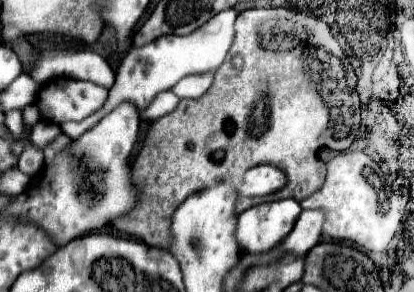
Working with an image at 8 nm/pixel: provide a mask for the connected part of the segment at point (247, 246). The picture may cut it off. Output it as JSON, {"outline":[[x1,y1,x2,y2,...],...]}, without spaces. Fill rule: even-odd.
{"outline":[[283,199,283,201,255,205,255,207,243,211,239,215,239,221,237,221,237,241,249,253,271,251,273,247,277,247,293,231,293,225,295,225,299,213,301,213,301,205,295,199]]}

